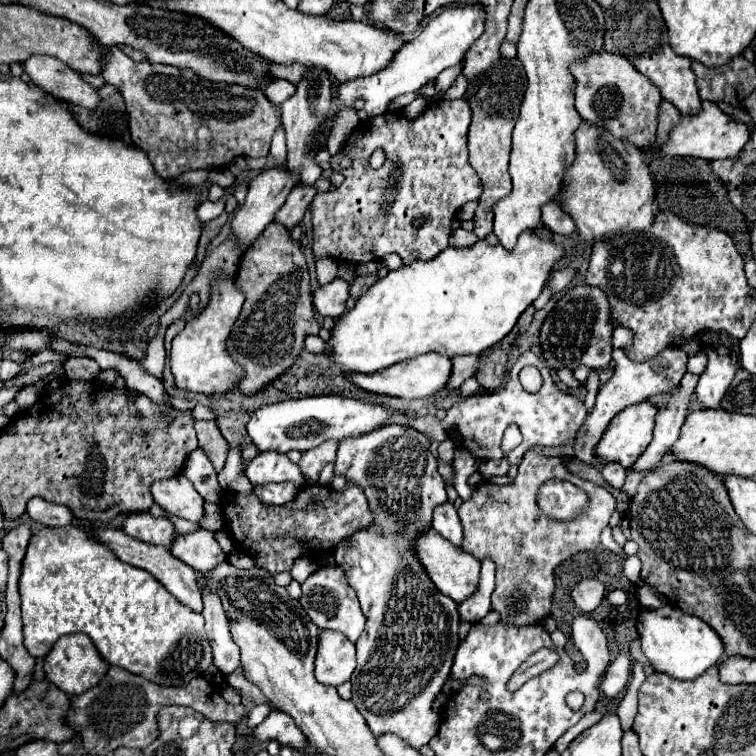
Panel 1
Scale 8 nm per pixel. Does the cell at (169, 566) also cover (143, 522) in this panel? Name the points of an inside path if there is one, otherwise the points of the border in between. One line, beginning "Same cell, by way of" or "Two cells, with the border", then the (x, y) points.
Two cells, with the border (121, 526), (134, 539), (170, 550)

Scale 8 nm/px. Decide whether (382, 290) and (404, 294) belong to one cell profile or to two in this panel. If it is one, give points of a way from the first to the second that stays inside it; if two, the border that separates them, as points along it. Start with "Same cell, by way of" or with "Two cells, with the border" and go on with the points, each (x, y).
Same cell, by way of (393, 289)

